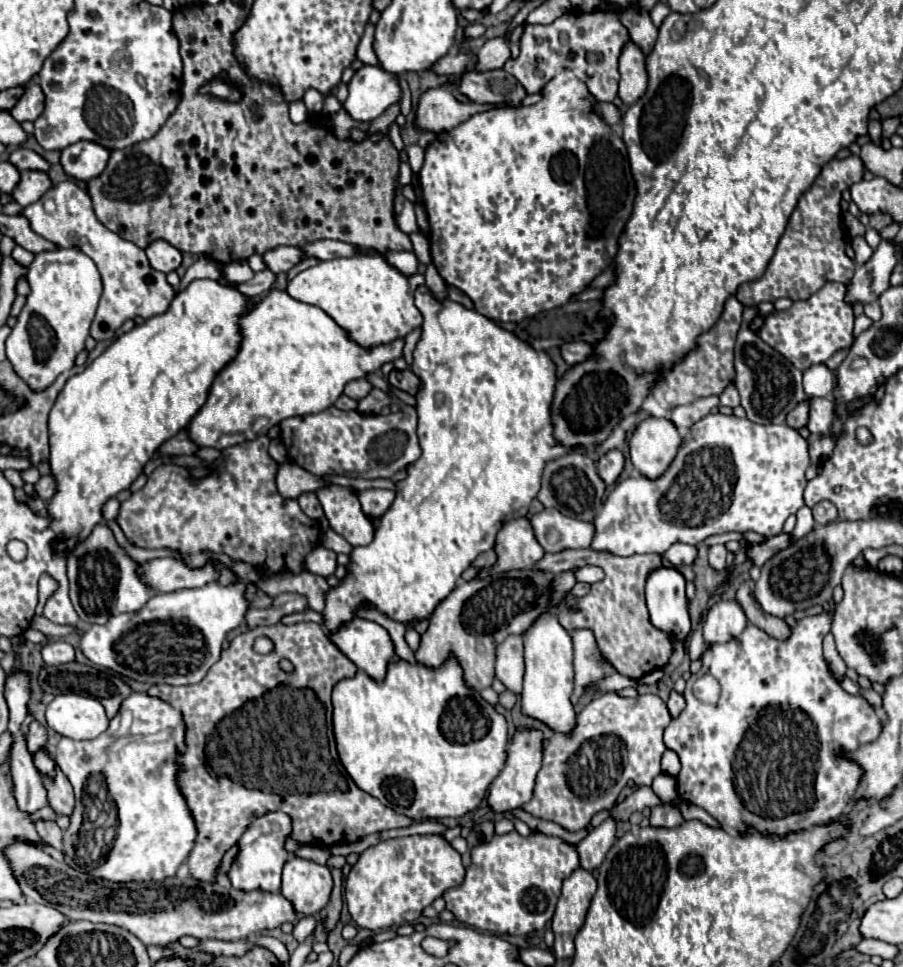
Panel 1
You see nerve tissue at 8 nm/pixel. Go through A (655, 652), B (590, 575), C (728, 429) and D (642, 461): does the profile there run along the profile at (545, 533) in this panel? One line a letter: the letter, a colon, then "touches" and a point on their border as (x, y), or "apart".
A: touches (567, 549)
B: apart
C: touches (593, 533)
D: apart

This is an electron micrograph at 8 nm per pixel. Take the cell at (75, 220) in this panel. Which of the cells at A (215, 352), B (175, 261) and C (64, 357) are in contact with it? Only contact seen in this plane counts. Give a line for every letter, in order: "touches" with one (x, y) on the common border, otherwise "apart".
A: touches (165, 311)
B: touches (150, 264)
C: touches (98, 273)

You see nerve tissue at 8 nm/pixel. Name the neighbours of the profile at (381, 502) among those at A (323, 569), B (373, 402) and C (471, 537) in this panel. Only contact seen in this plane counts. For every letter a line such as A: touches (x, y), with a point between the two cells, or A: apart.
A: apart
B: apart
C: touches (390, 505)

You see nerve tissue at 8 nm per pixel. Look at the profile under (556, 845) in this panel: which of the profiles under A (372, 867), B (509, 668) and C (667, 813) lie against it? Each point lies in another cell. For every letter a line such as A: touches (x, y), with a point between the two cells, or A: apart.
A: touches (457, 885)
B: apart
C: apart

